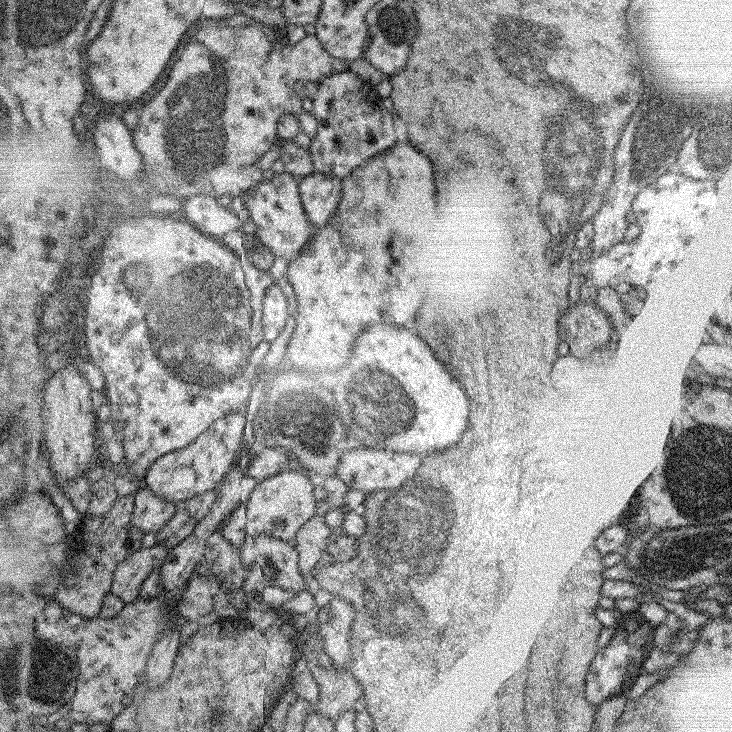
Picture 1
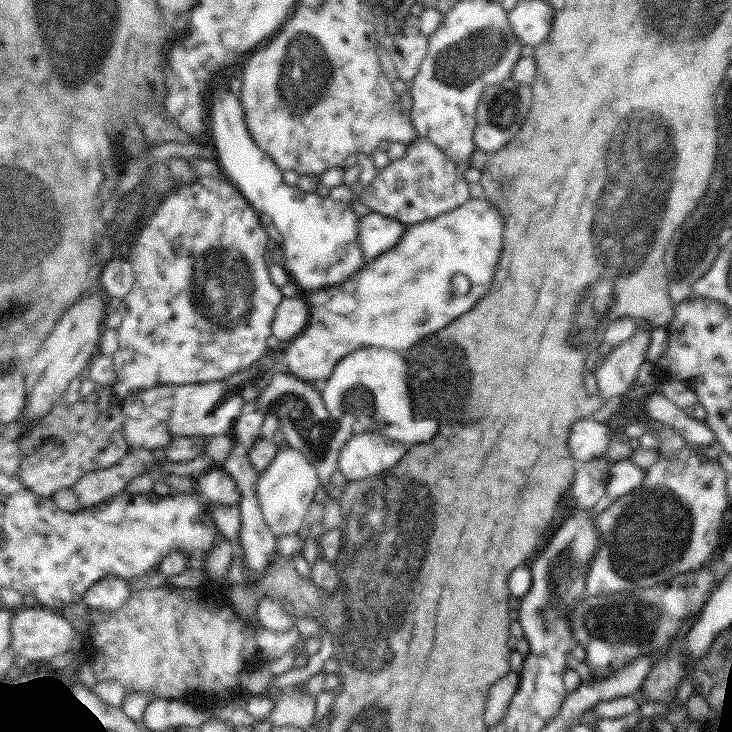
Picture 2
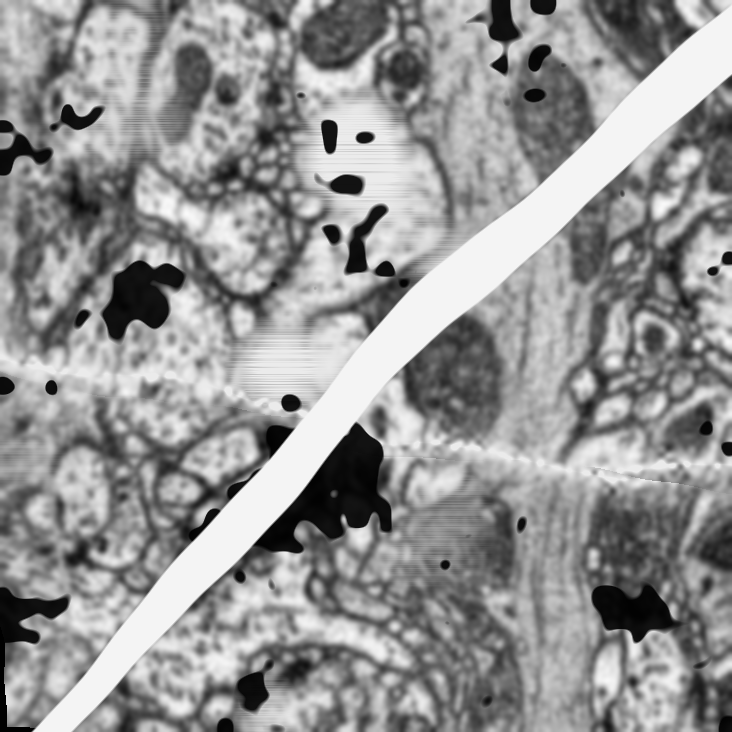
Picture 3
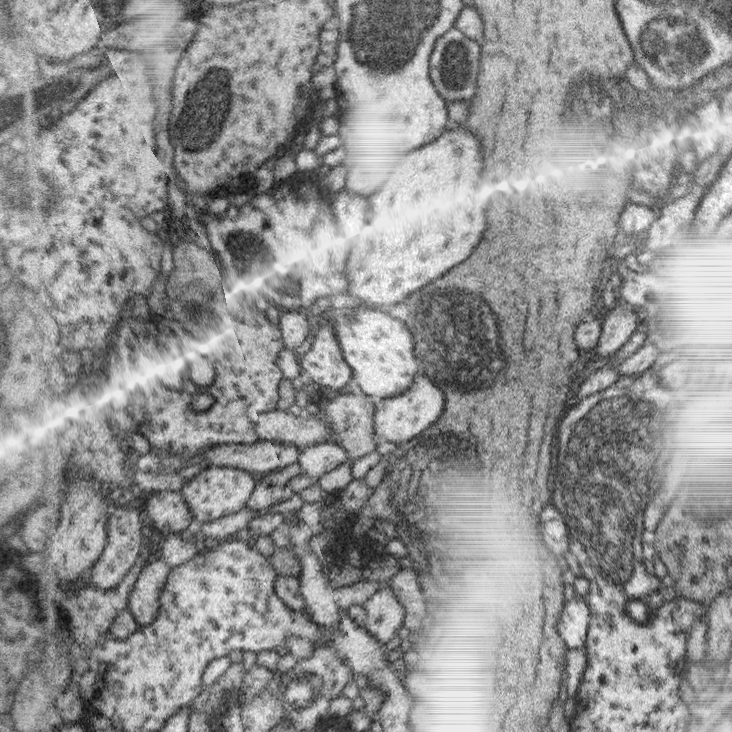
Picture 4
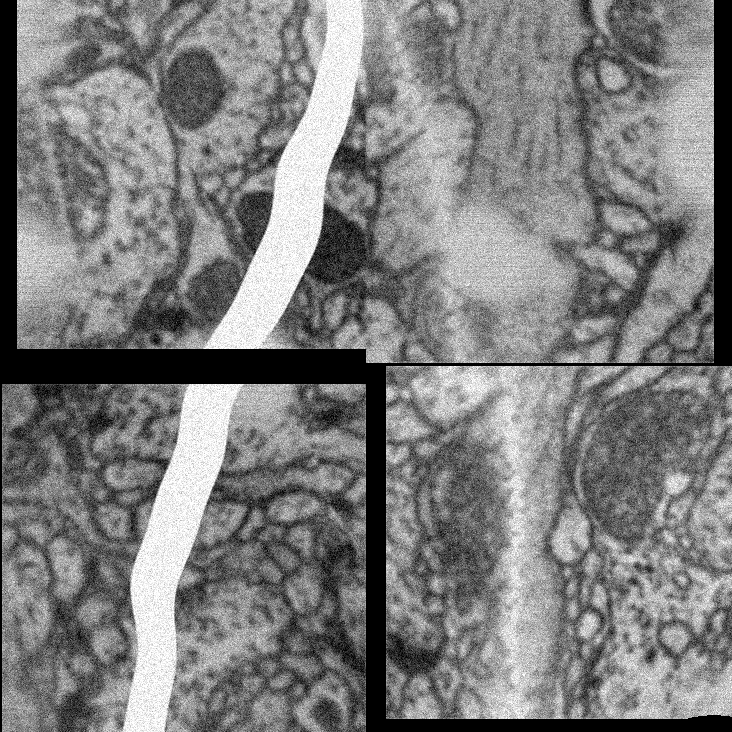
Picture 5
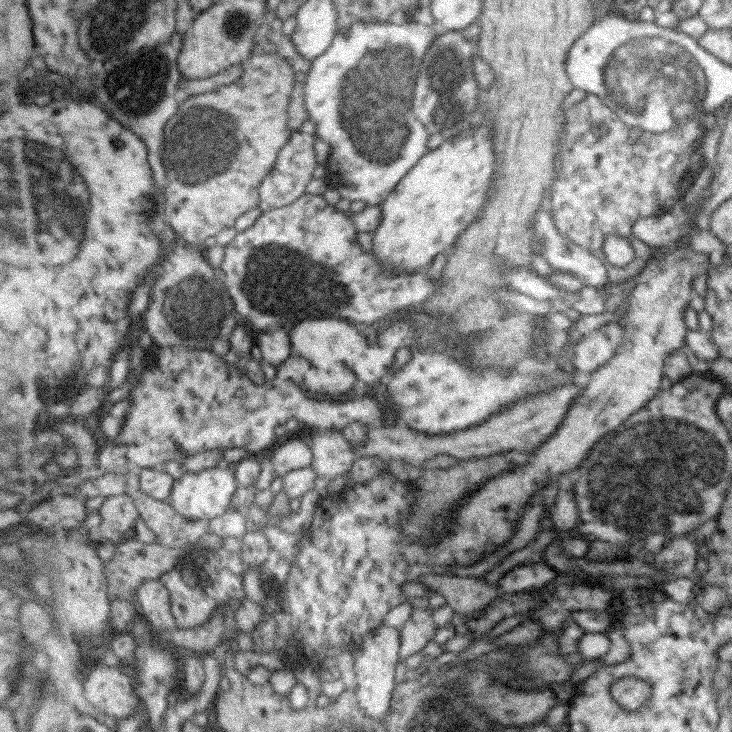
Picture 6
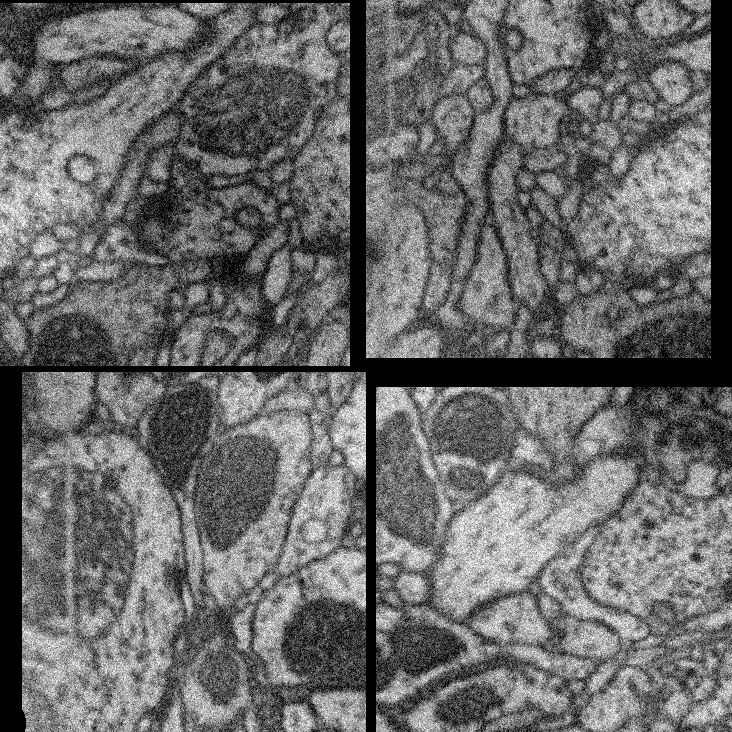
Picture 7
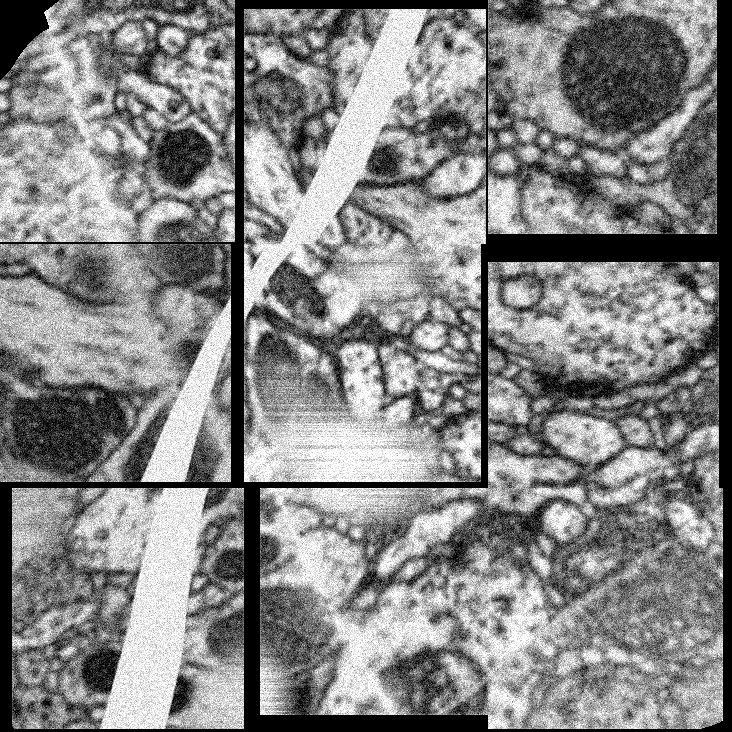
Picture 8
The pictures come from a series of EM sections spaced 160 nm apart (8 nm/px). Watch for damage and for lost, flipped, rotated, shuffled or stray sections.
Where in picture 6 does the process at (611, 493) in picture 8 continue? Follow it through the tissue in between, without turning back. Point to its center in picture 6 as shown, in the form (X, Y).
(119, 512)

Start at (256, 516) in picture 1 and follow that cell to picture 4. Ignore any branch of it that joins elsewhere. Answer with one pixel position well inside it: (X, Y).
(316, 461)

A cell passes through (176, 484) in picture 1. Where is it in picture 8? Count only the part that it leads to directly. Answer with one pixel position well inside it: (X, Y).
(588, 438)

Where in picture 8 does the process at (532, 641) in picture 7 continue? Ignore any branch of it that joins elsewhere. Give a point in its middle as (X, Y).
(124, 526)

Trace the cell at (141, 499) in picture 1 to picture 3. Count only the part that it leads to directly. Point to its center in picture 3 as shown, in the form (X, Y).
(177, 487)

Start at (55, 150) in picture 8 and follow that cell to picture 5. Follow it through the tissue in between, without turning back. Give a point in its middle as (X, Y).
(636, 140)

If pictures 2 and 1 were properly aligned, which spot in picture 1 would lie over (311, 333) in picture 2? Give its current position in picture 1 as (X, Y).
(304, 323)

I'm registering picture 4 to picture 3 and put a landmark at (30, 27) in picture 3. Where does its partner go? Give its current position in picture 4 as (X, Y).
(36, 93)

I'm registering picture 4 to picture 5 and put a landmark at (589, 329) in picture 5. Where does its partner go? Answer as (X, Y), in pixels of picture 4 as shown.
(585, 328)

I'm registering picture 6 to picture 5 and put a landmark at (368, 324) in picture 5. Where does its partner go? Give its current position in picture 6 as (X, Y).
(346, 348)

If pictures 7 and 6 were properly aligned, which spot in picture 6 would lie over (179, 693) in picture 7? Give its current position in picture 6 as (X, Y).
(152, 331)

